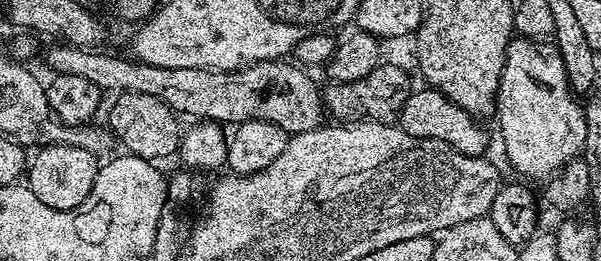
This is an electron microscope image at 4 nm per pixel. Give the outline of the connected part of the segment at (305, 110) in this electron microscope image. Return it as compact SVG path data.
M62 41L54 44L47 51L47 63L55 75L72 75L83 77L97 85L103 93L149 93L149 97L157 97L165 101L172 111L180 116L196 115L199 121L210 121L220 125L238 125L258 121L272 123L285 129L288 136L300 135L306 131L317 129L325 119L325 104L320 84L310 79L302 66L283 59L266 59L260 63L249 63L246 67L238 67L236 71L216 71L215 69L161 69L157 65L145 65L134 57L121 59L117 55L106 55L103 49L84 49L73 47Z

